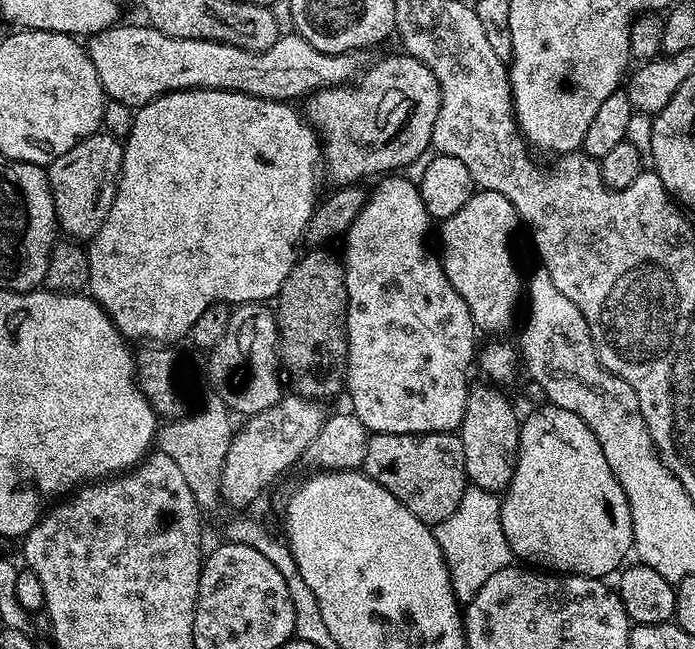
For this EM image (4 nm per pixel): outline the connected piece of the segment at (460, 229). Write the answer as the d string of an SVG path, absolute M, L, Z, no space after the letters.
M473 194L466 206L458 210L458 214L450 214L450 218L439 225L438 252L442 257L444 273L446 278L450 278L450 286L454 286L458 294L462 294L472 321L481 333L504 334L500 332L506 331L512 324L512 308L519 304L521 307L522 304L522 276L520 280L519 270L512 268L512 220L514 221L514 213L510 198L495 194Z

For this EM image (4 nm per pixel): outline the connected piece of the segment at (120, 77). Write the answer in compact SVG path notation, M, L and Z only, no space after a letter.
M120 22L91 37L87 41L86 51L94 62L94 70L98 70L105 97L133 110L168 92L181 92L187 88L217 88L250 94L263 100L296 102L299 96L307 98L319 88L347 85L365 71L363 51L326 54L310 46L306 38L291 35L281 34L274 46L261 52L251 52L226 42L174 38L144 22Z

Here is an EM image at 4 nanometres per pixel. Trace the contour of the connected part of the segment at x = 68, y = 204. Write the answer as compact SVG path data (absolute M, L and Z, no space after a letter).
M101 130L78 142L74 150L66 150L62 158L47 165L48 184L52 187L56 207L56 222L65 237L87 242L94 234L98 234L98 230L102 230L102 222L106 222L106 214L110 214L110 206L114 206L123 157L121 137Z

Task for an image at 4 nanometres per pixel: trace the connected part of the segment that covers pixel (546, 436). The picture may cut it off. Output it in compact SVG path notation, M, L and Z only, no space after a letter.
M541 404L541 408L534 409L528 417L525 415L520 425L514 478L508 483L500 502L502 534L506 534L513 557L525 565L557 574L608 578L633 551L628 499L610 470L610 462L606 462L606 454L602 454L602 446L598 446L598 438L594 438L594 430L590 430L578 414L562 410L562 406Z

